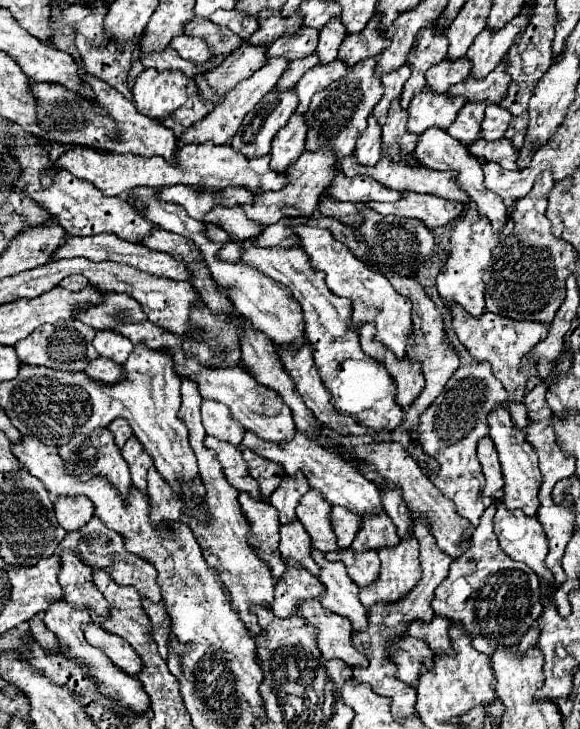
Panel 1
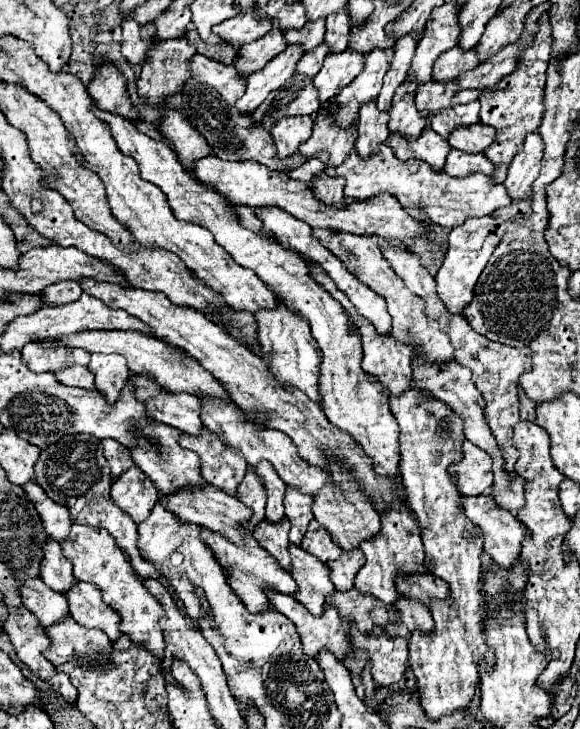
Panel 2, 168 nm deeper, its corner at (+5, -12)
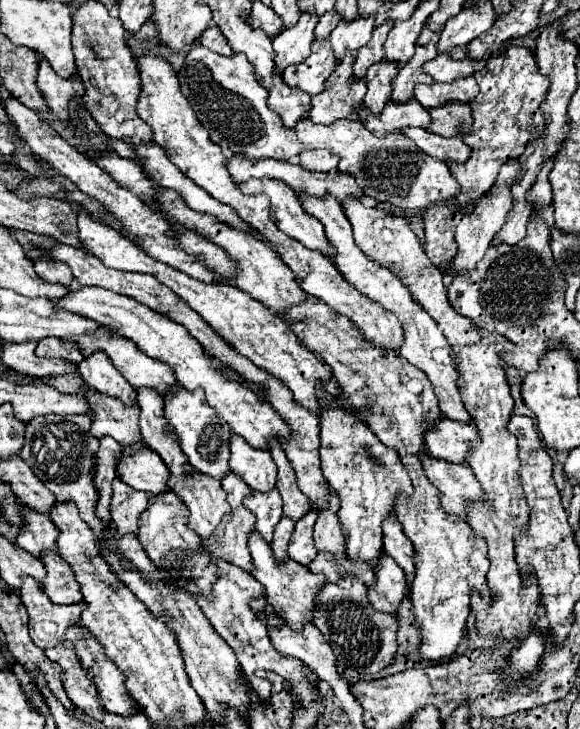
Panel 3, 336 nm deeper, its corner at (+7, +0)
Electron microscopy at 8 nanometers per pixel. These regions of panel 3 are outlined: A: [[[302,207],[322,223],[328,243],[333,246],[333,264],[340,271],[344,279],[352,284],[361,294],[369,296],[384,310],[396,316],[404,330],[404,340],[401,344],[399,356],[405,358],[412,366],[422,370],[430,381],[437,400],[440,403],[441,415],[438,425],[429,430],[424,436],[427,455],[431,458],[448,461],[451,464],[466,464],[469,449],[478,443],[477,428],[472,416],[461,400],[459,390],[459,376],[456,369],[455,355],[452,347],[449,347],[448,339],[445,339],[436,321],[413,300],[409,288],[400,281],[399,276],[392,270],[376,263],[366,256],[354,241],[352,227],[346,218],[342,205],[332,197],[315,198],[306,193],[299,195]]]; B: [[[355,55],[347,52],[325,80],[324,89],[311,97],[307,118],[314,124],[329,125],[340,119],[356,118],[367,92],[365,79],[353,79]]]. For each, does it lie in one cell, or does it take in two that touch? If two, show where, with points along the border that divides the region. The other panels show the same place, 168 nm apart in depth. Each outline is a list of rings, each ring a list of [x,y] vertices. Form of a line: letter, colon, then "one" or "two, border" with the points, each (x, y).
A: two, border (443, 417), (458, 421), (473, 423)
B: one

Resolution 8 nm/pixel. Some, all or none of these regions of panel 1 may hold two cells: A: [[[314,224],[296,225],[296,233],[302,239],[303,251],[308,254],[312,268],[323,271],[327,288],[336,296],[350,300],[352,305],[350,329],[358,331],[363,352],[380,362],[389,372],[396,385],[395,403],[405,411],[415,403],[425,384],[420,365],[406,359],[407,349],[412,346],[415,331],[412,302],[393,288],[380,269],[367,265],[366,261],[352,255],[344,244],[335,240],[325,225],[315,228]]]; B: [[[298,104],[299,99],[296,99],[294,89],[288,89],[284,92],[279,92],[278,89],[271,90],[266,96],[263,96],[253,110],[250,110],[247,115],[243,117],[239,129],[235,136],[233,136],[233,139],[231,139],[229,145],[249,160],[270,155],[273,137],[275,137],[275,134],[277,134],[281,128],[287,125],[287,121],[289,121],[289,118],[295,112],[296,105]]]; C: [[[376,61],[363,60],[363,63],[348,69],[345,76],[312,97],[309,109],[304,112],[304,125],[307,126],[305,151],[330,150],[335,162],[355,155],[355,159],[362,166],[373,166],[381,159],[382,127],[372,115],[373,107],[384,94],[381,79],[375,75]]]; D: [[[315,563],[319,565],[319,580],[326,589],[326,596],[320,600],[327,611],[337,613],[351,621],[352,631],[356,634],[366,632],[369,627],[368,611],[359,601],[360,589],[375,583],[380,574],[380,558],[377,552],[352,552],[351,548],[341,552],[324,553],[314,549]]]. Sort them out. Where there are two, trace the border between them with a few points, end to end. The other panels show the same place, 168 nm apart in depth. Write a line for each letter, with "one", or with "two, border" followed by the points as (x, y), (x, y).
A: two, border (358, 331), (370, 322), (375, 329), (372, 339), (386, 346), (399, 359), (405, 359)
B: one
C: two, border (371, 115), (367, 118), (366, 127), (356, 139), (354, 154)
D: two, border (326, 553), (324, 557), (328, 561), (339, 560), (345, 566), (350, 579), (359, 589)

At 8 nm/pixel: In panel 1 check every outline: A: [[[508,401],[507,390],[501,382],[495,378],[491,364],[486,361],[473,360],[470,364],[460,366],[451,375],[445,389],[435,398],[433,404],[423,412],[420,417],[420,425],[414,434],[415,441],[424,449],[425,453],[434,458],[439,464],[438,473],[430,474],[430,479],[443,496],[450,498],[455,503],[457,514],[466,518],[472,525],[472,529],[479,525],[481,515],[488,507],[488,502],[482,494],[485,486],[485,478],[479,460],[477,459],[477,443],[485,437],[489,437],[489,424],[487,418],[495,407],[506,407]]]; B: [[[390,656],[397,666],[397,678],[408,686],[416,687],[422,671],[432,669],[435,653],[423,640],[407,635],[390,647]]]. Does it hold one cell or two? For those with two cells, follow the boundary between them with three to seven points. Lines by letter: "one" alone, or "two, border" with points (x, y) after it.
A: one
B: one

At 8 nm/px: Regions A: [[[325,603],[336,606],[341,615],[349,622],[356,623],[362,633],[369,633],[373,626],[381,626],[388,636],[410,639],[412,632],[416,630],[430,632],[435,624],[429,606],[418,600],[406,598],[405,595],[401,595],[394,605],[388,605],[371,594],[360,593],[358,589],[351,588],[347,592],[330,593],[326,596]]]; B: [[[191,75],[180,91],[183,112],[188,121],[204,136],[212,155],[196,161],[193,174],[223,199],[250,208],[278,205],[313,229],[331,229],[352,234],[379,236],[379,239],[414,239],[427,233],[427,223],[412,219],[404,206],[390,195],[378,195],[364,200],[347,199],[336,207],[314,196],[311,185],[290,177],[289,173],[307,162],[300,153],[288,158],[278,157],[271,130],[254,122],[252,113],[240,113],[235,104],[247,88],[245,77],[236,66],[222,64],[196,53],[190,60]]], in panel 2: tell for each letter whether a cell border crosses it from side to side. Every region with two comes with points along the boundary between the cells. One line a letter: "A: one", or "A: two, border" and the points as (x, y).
A: two, border (393, 605), (398, 614), (397, 618), (394, 621), (388, 622), (383, 627)
B: two, border (212, 154), (225, 160), (258, 161), (270, 169), (288, 173)

